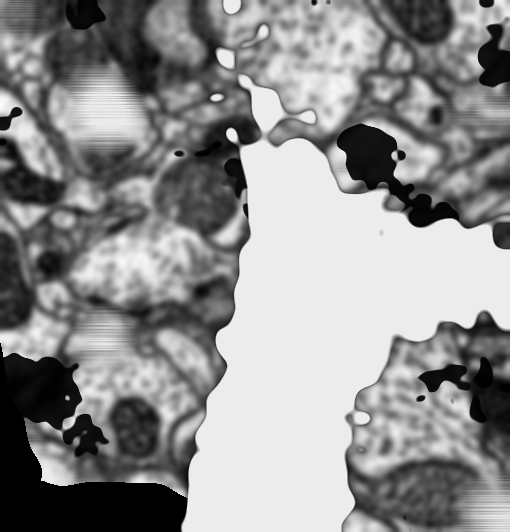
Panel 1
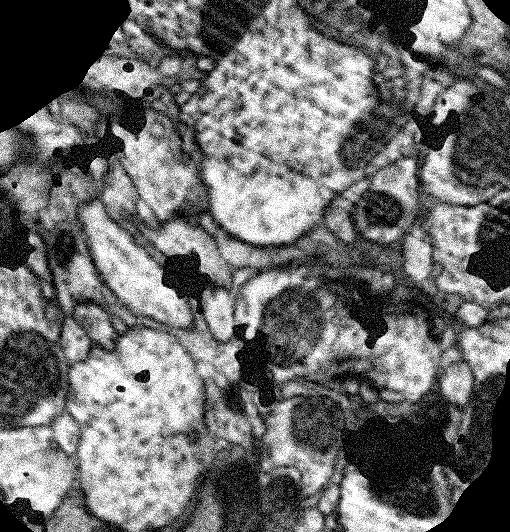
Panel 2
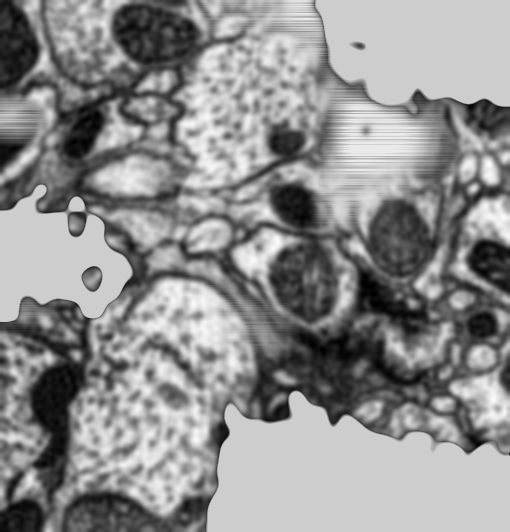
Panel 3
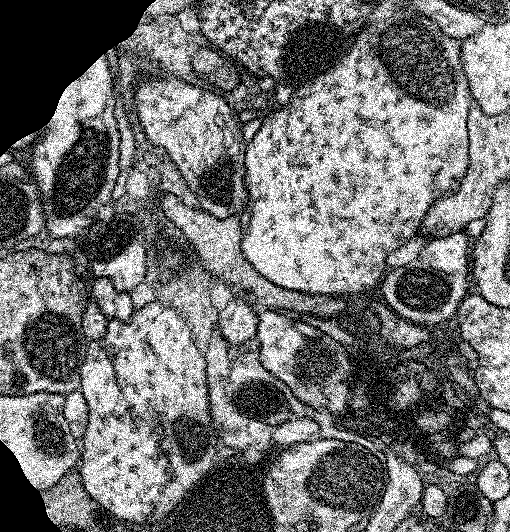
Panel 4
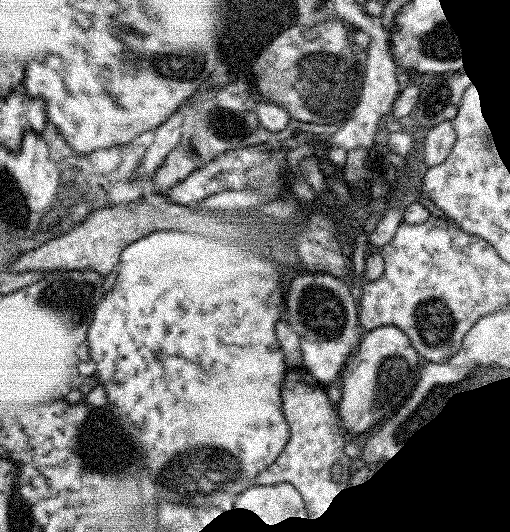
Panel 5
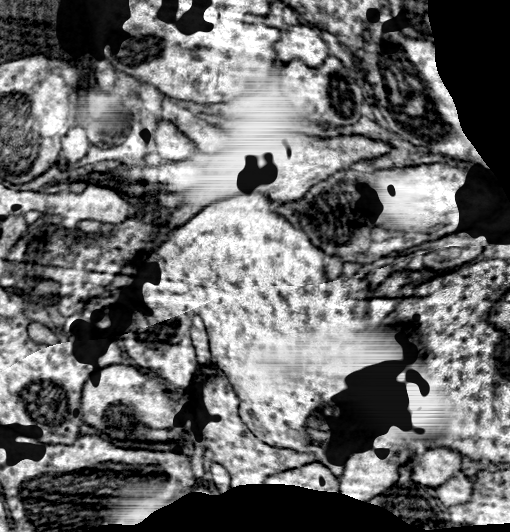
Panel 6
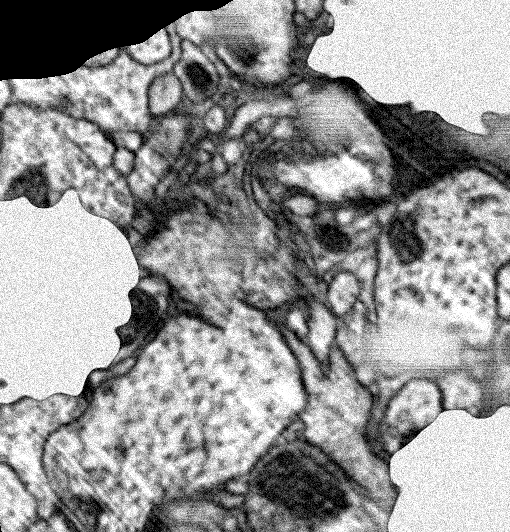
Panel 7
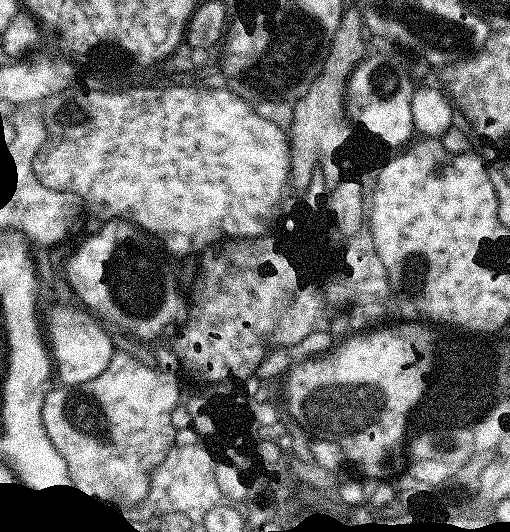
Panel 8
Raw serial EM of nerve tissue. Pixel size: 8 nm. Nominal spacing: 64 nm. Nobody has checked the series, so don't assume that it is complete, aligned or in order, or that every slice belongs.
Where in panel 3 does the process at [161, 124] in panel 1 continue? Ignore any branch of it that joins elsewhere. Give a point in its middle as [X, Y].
[340, 207]

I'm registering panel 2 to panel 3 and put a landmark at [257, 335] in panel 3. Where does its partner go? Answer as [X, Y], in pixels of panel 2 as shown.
[300, 242]

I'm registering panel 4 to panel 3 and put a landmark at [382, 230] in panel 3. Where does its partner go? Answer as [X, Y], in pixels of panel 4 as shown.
[333, 465]

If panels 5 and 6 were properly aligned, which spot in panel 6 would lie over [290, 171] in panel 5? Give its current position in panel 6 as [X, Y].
[83, 203]

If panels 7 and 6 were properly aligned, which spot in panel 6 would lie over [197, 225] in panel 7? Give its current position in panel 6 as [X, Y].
[47, 252]

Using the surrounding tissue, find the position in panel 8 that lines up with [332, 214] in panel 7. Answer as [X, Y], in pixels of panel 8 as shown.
[353, 326]

